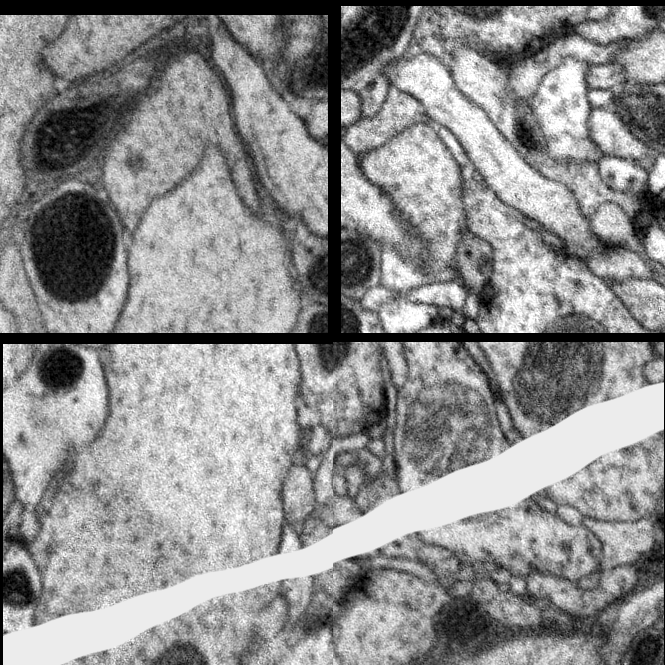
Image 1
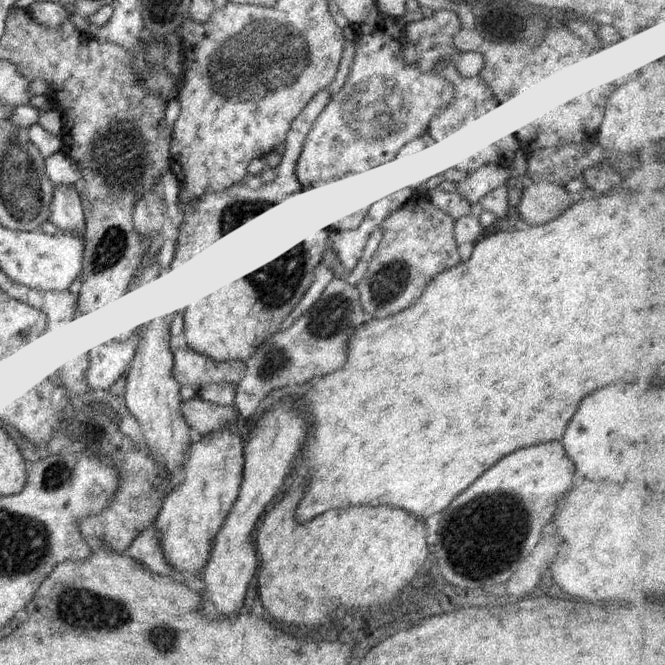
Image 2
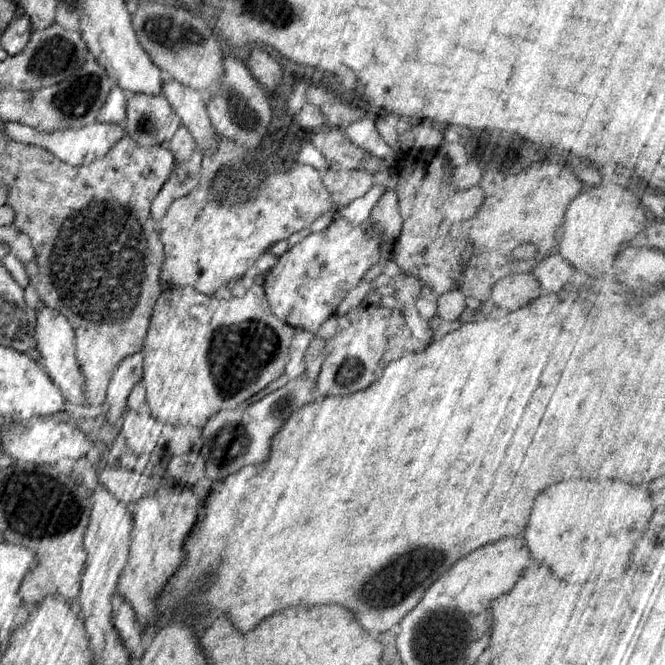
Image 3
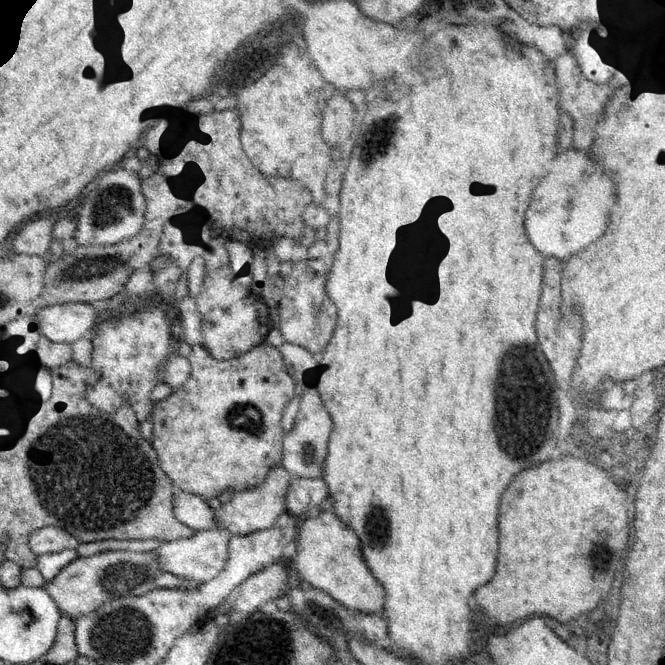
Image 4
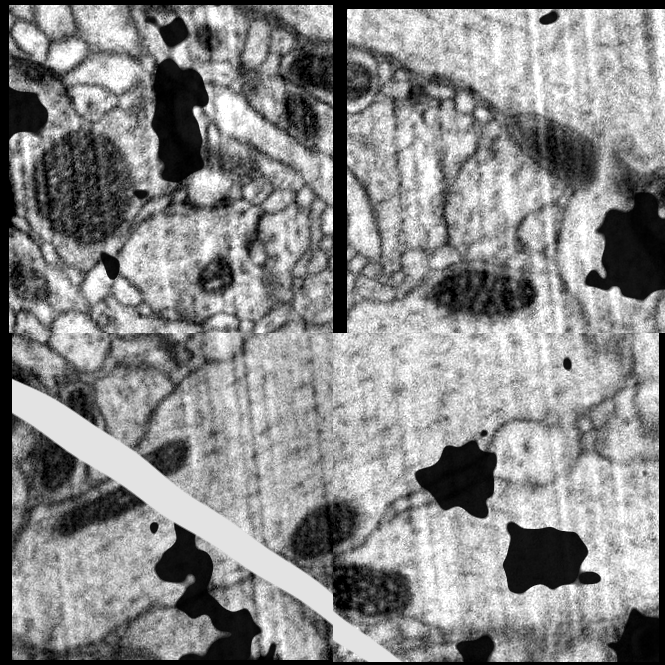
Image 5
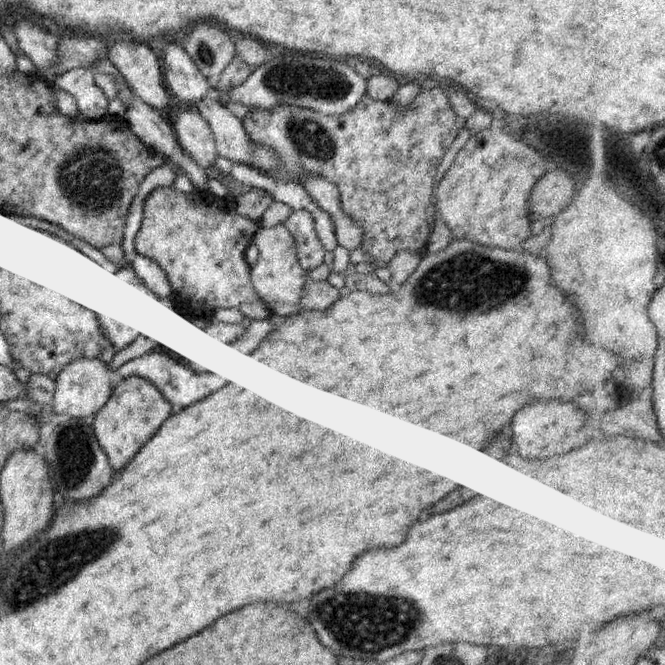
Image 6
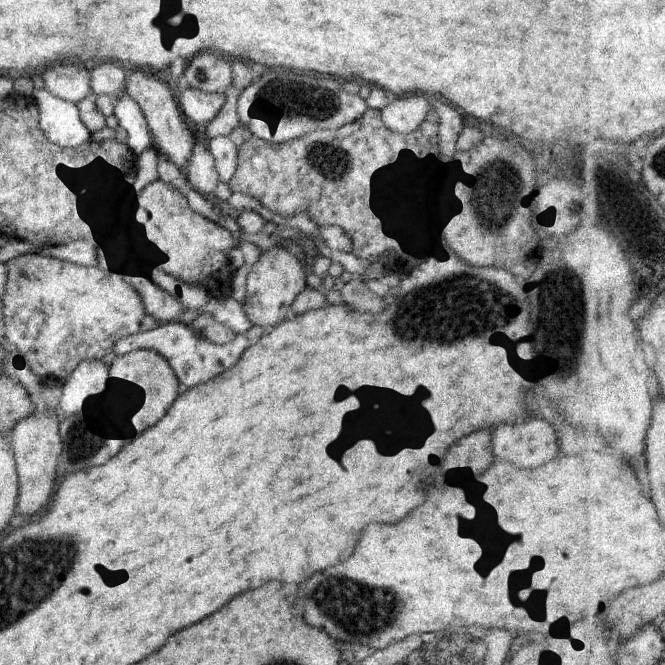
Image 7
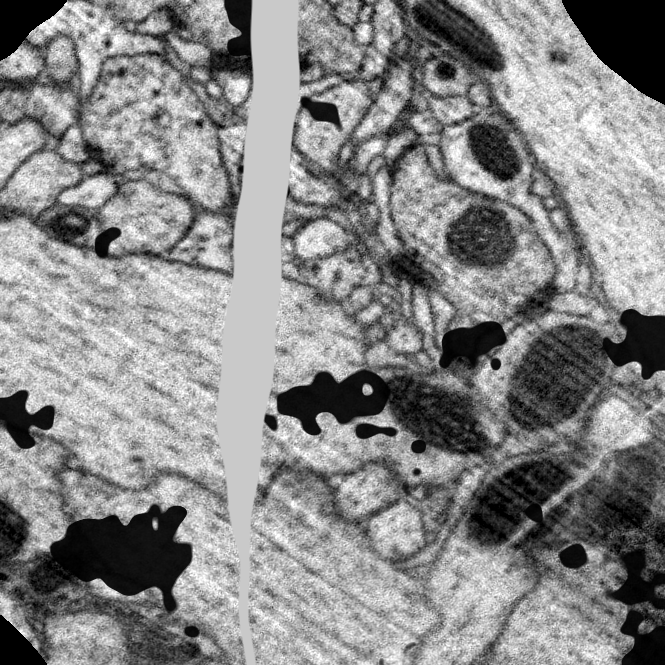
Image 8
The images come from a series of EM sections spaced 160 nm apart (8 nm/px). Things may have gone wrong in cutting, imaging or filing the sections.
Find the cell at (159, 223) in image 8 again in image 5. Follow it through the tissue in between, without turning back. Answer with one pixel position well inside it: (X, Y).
(126, 398)

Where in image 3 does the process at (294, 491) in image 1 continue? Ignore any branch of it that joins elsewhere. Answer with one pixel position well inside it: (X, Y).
(512, 293)

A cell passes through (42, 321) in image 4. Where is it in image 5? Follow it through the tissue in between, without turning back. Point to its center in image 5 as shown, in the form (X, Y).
(226, 106)

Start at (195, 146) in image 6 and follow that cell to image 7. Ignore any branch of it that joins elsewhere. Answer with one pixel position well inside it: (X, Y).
(201, 174)

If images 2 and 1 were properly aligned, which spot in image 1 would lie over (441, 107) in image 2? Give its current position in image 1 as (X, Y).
(403, 483)

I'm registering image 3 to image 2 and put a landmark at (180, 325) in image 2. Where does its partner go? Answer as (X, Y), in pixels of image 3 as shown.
(138, 413)

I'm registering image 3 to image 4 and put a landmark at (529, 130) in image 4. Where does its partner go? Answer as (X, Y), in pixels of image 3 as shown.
(622, 448)

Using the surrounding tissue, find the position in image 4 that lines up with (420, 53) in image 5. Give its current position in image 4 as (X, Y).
(134, 133)

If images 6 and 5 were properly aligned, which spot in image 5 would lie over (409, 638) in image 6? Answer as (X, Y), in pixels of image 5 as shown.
(378, 613)

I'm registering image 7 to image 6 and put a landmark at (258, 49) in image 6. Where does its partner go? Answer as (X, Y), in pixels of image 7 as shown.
(253, 60)

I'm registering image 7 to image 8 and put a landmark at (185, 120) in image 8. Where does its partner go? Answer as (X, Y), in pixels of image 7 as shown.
(91, 283)

